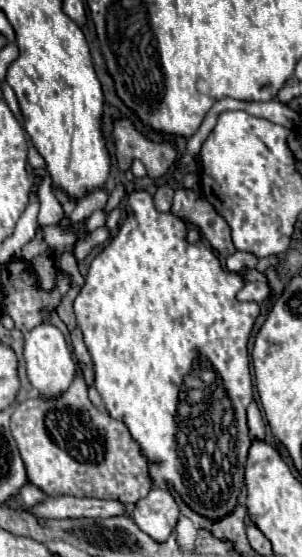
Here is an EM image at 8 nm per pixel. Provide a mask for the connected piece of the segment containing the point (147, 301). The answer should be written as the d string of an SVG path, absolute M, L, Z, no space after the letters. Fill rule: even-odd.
M132 191L128 193L128 217L124 219L122 227L118 229L118 235L112 237L112 241L92 259L86 283L80 289L76 301L74 301L74 313L76 321L84 333L84 343L92 355L94 363L94 373L96 373L96 389L108 409L108 413L114 419L120 419L128 425L132 437L140 443L142 451L146 453L150 461L150 475L154 483L168 481L174 485L174 489L182 495L182 499L200 515L218 519L226 513L230 513L236 503L238 503L238 491L244 489L244 465L246 465L246 453L250 447L250 435L248 435L248 425L246 425L246 407L252 401L252 379L250 379L250 365L248 365L248 337L252 331L252 325L260 313L260 305L256 303L240 303L236 299L236 293L244 285L244 277L232 271L224 271L220 259L216 257L214 249L206 241L198 243L188 243L186 233L188 227L186 223L176 217L176 215L162 215L154 207L154 199L148 191ZM182 399L182 417L178 415L178 405Z

